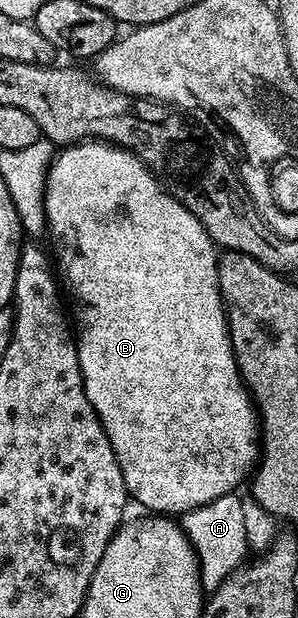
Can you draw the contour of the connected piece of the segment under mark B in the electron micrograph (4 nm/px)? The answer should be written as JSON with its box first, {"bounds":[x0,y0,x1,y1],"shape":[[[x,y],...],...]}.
{"bounds":[43,140,261,516],"shape":[[[88,140],[85,142],[76,142],[75,145],[60,149],[51,159],[51,166],[47,169],[47,180],[43,187],[43,213],[45,215],[45,226],[53,237],[59,241],[59,262],[63,265],[63,274],[67,277],[67,286],[71,289],[71,294],[75,297],[75,314],[79,317],[79,330],[77,326],[77,349],[79,351],[79,367],[83,377],[83,391],[85,396],[89,396],[89,404],[97,412],[101,424],[105,428],[105,436],[109,436],[109,444],[117,456],[117,464],[121,468],[121,476],[125,480],[125,488],[132,499],[135,498],[144,506],[144,511],[150,512],[155,516],[182,516],[188,514],[191,510],[201,508],[221,496],[238,491],[239,485],[243,482],[243,477],[250,475],[256,469],[261,453],[261,419],[257,413],[257,407],[247,389],[239,377],[239,369],[235,363],[235,353],[231,347],[231,334],[227,331],[227,311],[223,304],[223,297],[219,291],[219,259],[217,247],[211,238],[207,235],[207,230],[199,221],[193,212],[189,212],[187,206],[181,205],[172,194],[168,194],[163,189],[158,178],[152,174],[149,167],[140,160],[132,150],[124,150],[121,146],[112,146],[111,143],[102,140]]]}

